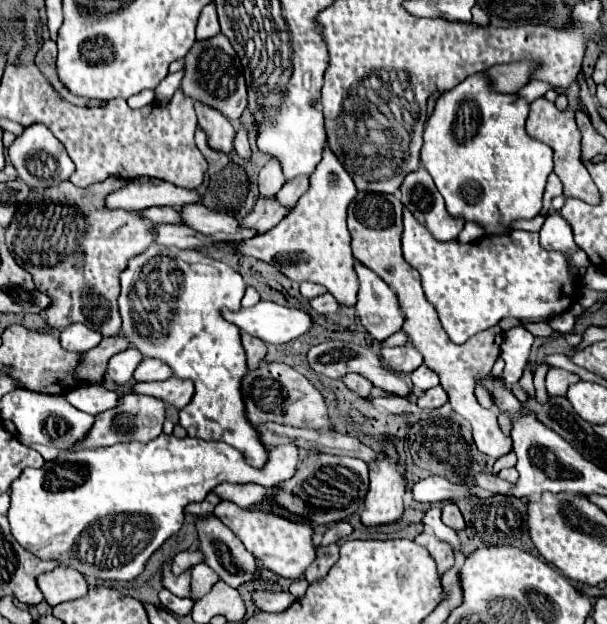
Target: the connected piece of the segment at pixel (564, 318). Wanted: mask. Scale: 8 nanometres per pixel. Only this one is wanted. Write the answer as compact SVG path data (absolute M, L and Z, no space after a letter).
M566 311L562 315L554 315L554 319L550 319L550 327L560 333L570 333L574 323L576 323L576 317L570 311Z

